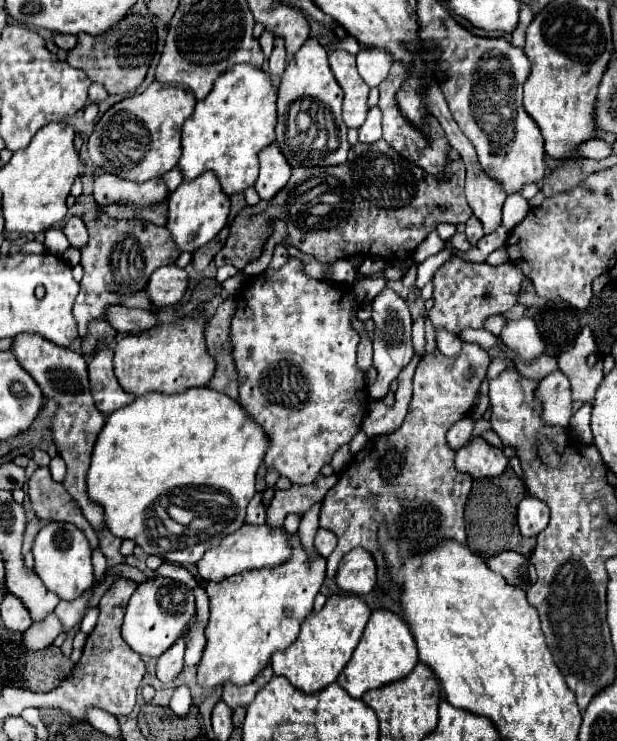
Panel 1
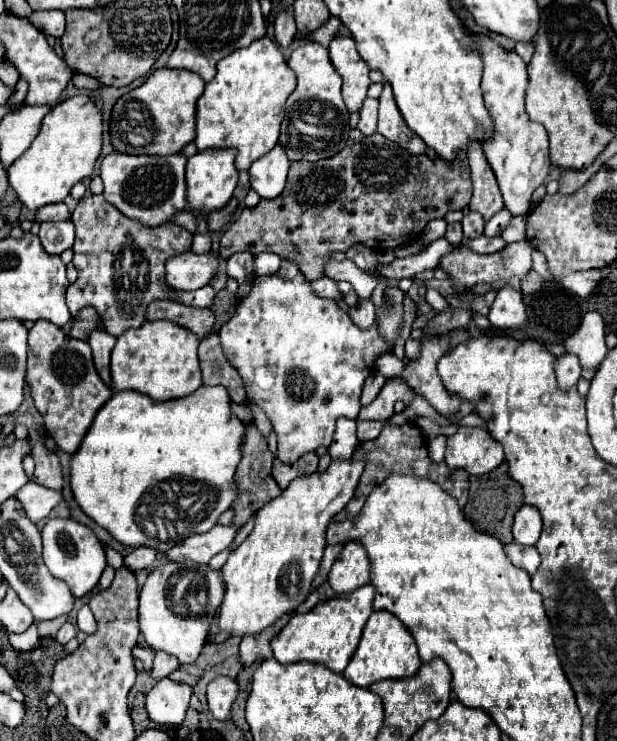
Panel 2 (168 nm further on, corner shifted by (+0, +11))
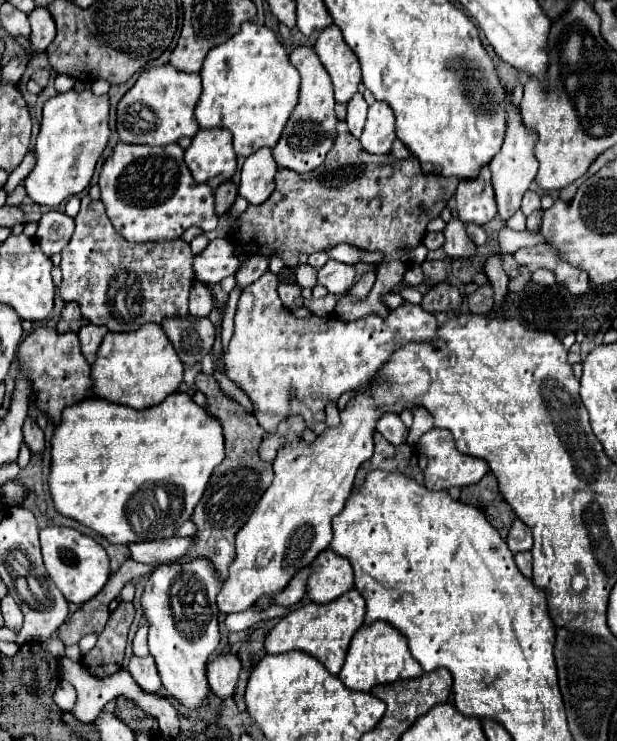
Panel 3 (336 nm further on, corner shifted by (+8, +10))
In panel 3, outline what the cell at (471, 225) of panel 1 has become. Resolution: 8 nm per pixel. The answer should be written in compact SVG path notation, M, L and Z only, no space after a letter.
M467 223L467 225L465 225L465 231L467 231L469 239L471 239L475 245L483 245L483 243L485 243L485 239L487 239L487 235L485 235L483 227L479 227L479 225Z

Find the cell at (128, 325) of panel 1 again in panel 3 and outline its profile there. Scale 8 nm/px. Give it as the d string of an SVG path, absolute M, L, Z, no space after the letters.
M167 317L161 327L171 339L183 363L199 363L211 351L215 341L215 327L207 317Z

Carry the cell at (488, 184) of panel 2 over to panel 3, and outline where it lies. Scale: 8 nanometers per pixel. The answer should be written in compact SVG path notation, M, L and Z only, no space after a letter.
M485 165L485 169L481 169L481 173L473 181L459 181L455 199L457 213L463 223L489 223L497 215L489 167Z

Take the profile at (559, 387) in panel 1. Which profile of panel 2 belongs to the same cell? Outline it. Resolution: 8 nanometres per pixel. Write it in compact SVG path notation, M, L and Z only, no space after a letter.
M565 354L557 358L557 380L561 388L573 388L577 386L577 380L581 376L581 364L579 358L573 354Z

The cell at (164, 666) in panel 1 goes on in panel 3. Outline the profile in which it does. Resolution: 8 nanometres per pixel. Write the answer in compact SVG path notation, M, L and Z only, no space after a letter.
M131 657L129 661L129 669L133 679L137 681L137 685L141 685L143 691L147 693L157 693L161 689L161 679L157 673L157 665L153 661L153 657Z

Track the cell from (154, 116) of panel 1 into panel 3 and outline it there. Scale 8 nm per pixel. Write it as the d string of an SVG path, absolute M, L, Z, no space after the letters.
M161 65L143 71L137 83L121 97L117 105L119 141L133 145L165 147L169 143L177 143L181 137L193 137L197 133L193 109L199 95L201 95L199 75L183 73L171 65Z

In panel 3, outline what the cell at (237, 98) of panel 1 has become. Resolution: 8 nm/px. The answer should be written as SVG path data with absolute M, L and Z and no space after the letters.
M255 23L241 25L241 33L233 35L223 45L209 51L209 55L205 57L203 69L201 69L201 79L203 79L203 93L195 107L195 117L197 117L199 129L231 131L237 157L249 157L249 153L253 153L261 147L275 147L275 143L283 131L283 125L289 119L289 113L297 105L299 73L289 63L287 51L283 49L283 45L279 43L277 35L271 29L267 29L263 25L255 25Z

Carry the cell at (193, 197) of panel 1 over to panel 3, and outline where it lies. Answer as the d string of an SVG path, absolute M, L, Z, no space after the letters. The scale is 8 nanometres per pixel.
M225 129L199 131L193 137L191 147L185 151L185 163L197 183L207 183L211 189L217 189L233 177L237 157L231 139L231 133Z

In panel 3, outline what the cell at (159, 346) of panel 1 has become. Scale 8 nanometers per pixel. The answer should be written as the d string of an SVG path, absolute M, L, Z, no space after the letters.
M147 323L133 333L107 333L99 347L97 361L91 365L91 379L97 397L133 409L145 409L165 401L165 397L179 389L183 381L183 363L163 327Z

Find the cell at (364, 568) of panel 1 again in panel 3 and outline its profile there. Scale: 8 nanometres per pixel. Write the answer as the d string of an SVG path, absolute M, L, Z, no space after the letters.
M325 549L323 553L317 555L317 561L311 563L311 575L307 581L307 593L313 601L317 603L329 603L337 597L341 597L343 593L347 593L353 587L353 567L349 565L349 561L337 553L333 553L331 549Z

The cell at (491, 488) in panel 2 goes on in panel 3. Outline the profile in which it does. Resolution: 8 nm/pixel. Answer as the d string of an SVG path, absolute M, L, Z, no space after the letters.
M487 473L479 483L463 487L461 501L481 509L485 513L485 519L491 521L491 525L499 531L499 535L503 539L507 537L511 521L515 519L515 511L503 499L503 495L499 491L499 483L493 473Z

